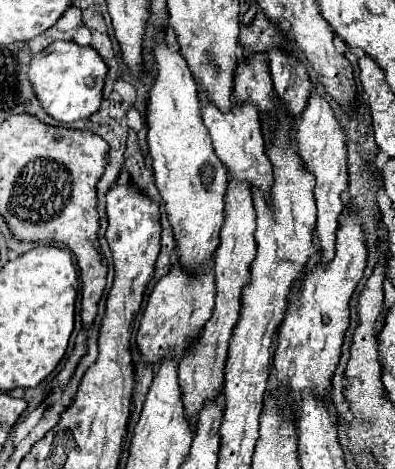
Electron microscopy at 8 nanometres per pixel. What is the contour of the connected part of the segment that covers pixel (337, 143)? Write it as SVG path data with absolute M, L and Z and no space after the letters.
M311 90L309 100L305 110L301 112L299 124L297 124L297 144L299 144L299 154L305 160L305 164L311 168L315 174L315 202L317 202L317 236L321 242L321 252L323 260L329 262L335 254L335 232L337 232L337 222L339 214L343 214L343 200L341 194L347 188L347 134L341 126L341 122L335 116L335 110L331 108L329 100L325 94L319 90Z

